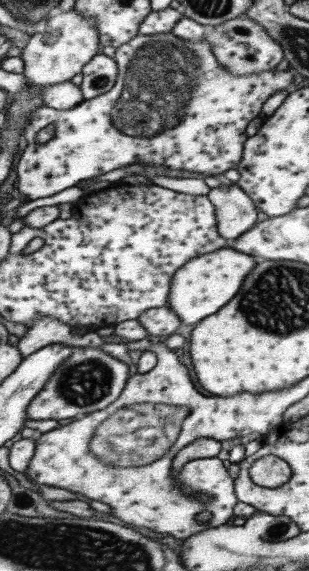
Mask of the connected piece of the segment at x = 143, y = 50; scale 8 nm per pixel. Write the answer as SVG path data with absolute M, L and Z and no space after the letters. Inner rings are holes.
M171 32L147 36L136 34L130 41L115 48L112 59L117 65L117 76L115 84L106 93L89 100L83 99L82 103L66 111L46 106L31 111L23 129L26 146L16 165L16 189L26 199L50 197L83 180L134 164L162 165L168 169L192 171L200 177L223 174L240 162L243 143L247 138L244 128L251 119L258 117L262 103L276 91L293 88L292 76L286 69L232 75L216 61L207 41L186 41ZM48 124L54 126L51 139L46 143L36 143L36 133Z

